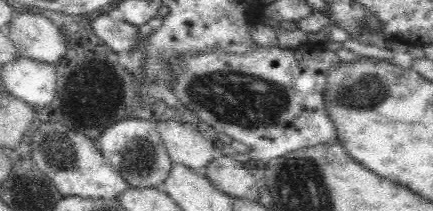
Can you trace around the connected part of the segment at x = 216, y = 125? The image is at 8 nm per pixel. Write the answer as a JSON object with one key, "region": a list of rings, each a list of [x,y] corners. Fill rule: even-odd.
{"region":[[[311,45],[283,49],[278,47],[259,46],[248,54],[225,54],[213,52],[189,56],[184,60],[173,60],[172,69],[176,73],[172,91],[182,105],[195,112],[199,126],[205,131],[227,133],[235,141],[246,145],[245,158],[255,159],[263,166],[269,160],[284,156],[298,149],[314,145],[331,145],[338,141],[335,124],[327,113],[324,102],[328,73],[343,63],[333,50],[311,49]]]}

